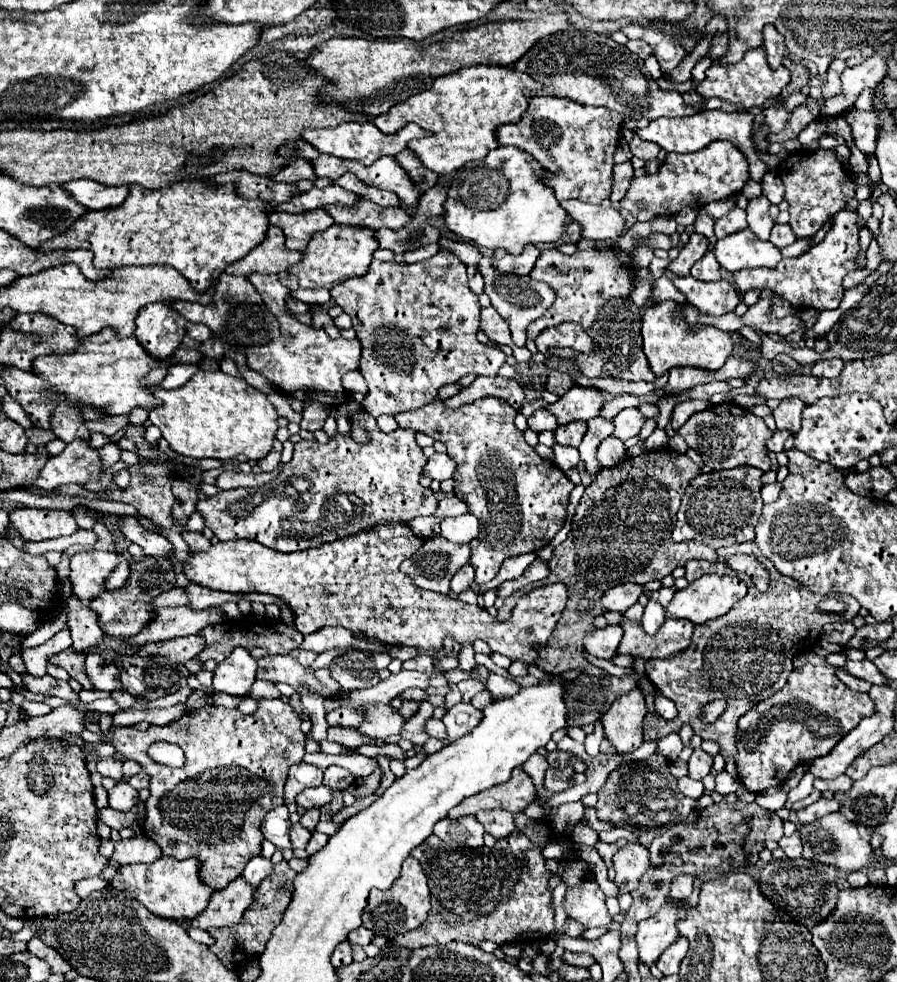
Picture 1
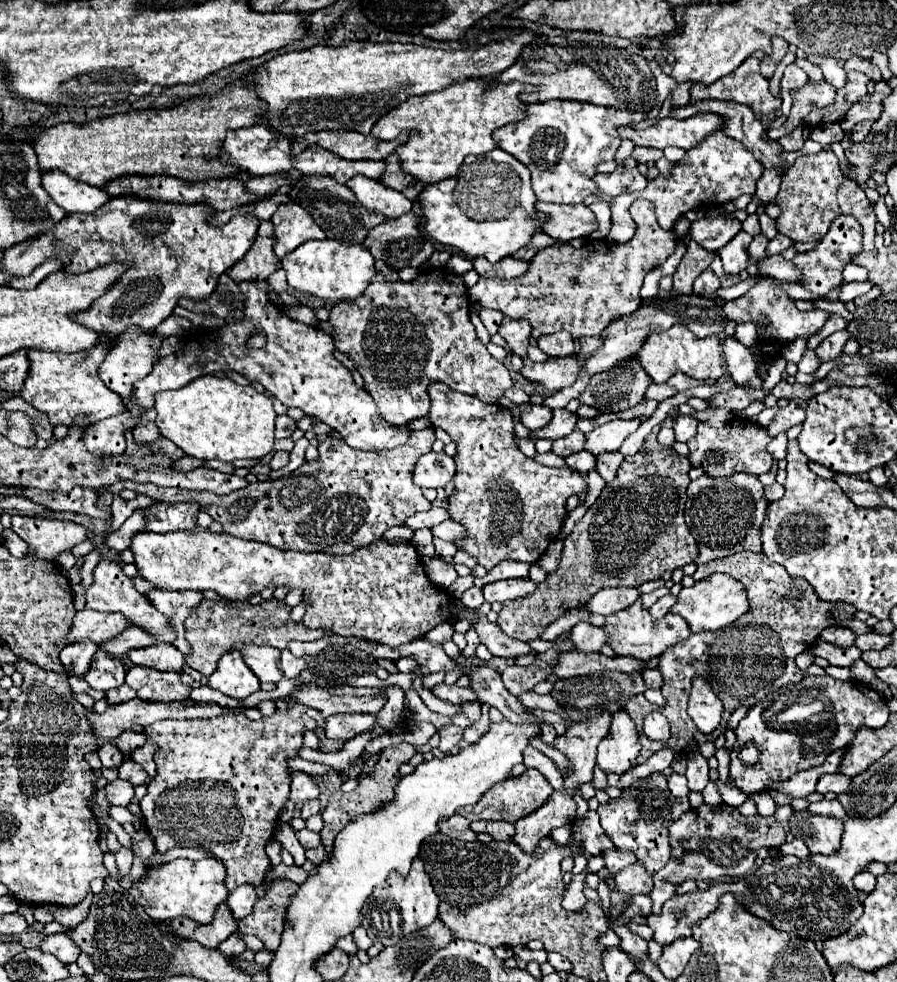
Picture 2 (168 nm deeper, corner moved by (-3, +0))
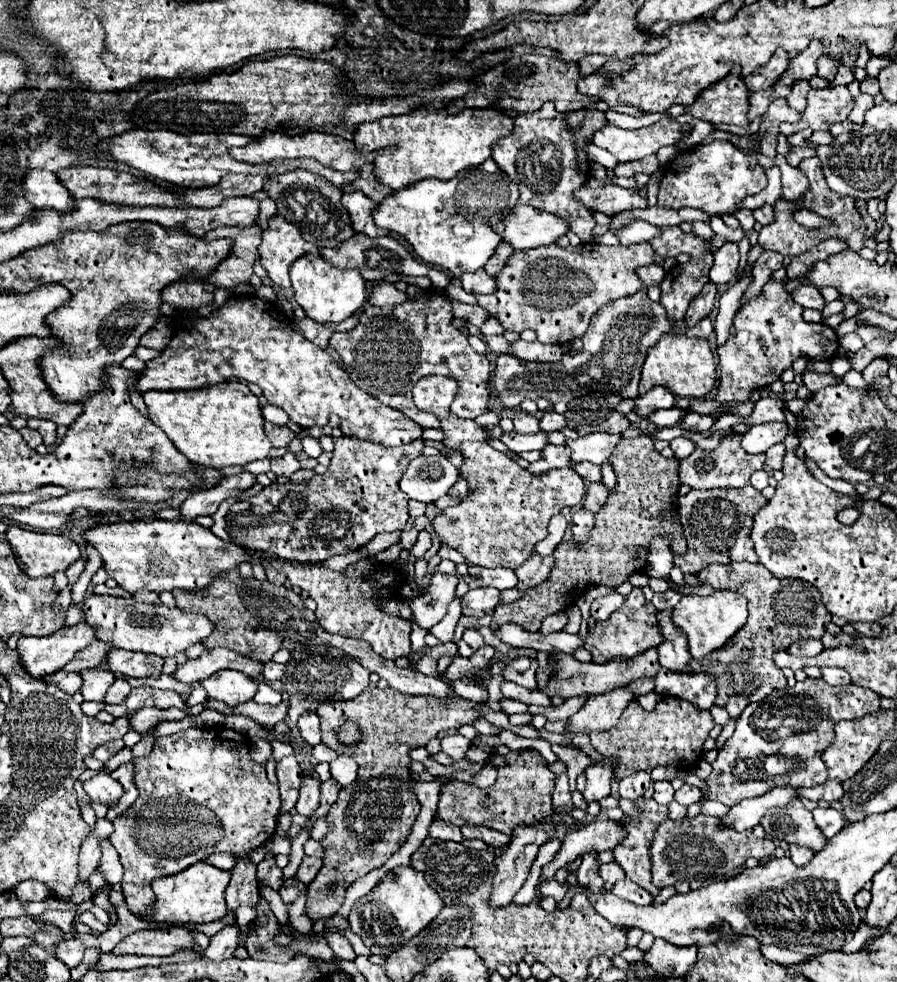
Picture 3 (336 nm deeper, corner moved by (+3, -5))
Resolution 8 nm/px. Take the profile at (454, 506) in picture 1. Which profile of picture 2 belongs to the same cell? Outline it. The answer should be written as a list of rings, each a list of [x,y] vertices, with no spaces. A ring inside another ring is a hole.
[[[431,507],[431,509],[425,511],[425,513],[411,515],[409,519],[405,519],[403,525],[409,527],[409,529],[413,529],[413,531],[417,531],[417,529],[423,529],[423,527],[431,529],[431,527],[439,525],[439,523],[445,521],[445,519],[449,519],[449,515],[447,515],[445,509],[441,509],[441,507]]]

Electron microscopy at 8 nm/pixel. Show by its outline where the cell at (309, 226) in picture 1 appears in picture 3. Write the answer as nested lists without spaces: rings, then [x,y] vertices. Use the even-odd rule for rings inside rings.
[[[279,214],[269,218],[269,228],[263,230],[263,242],[259,244],[259,254],[261,264],[273,284],[289,288],[289,266],[293,260],[307,252],[317,254],[319,248],[315,248],[315,244],[305,242],[297,226],[293,226]]]

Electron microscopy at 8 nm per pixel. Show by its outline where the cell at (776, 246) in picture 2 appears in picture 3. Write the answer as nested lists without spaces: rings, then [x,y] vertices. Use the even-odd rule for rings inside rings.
[[[765,250],[765,252],[759,256],[759,260],[753,264],[753,282],[751,282],[751,288],[747,288],[747,296],[743,298],[743,302],[747,302],[747,300],[751,300],[753,296],[757,296],[757,294],[761,292],[763,284],[771,278],[773,270],[781,268],[781,264],[783,264],[783,256],[781,256],[779,252],[769,252],[769,250]]]

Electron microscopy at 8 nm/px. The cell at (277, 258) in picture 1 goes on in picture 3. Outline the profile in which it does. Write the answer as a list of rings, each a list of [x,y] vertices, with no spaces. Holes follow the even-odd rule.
[[[257,224],[251,228],[215,228],[215,232],[207,232],[205,240],[213,238],[233,240],[233,250],[231,256],[227,256],[211,276],[207,276],[207,282],[221,288],[235,288],[241,282],[249,282],[253,264],[259,260],[257,246],[261,244],[261,228]]]

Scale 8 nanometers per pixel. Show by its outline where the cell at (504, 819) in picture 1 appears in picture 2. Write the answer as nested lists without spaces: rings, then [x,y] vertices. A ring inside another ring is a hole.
[[[473,821],[471,829],[475,833],[489,833],[497,841],[509,841],[515,833],[515,827],[505,821]]]

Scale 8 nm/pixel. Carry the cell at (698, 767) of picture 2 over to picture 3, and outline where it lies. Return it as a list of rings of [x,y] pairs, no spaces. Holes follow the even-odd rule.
[[[683,784],[683,786],[675,792],[675,800],[677,800],[679,804],[683,804],[683,806],[689,806],[689,804],[701,800],[701,790],[695,788],[695,786]]]

